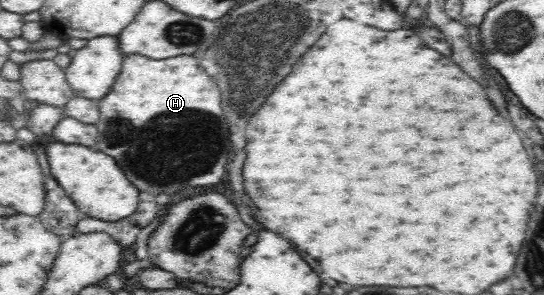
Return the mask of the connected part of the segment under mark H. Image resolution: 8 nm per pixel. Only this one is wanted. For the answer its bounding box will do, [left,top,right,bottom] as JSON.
[95,55,233,195]

